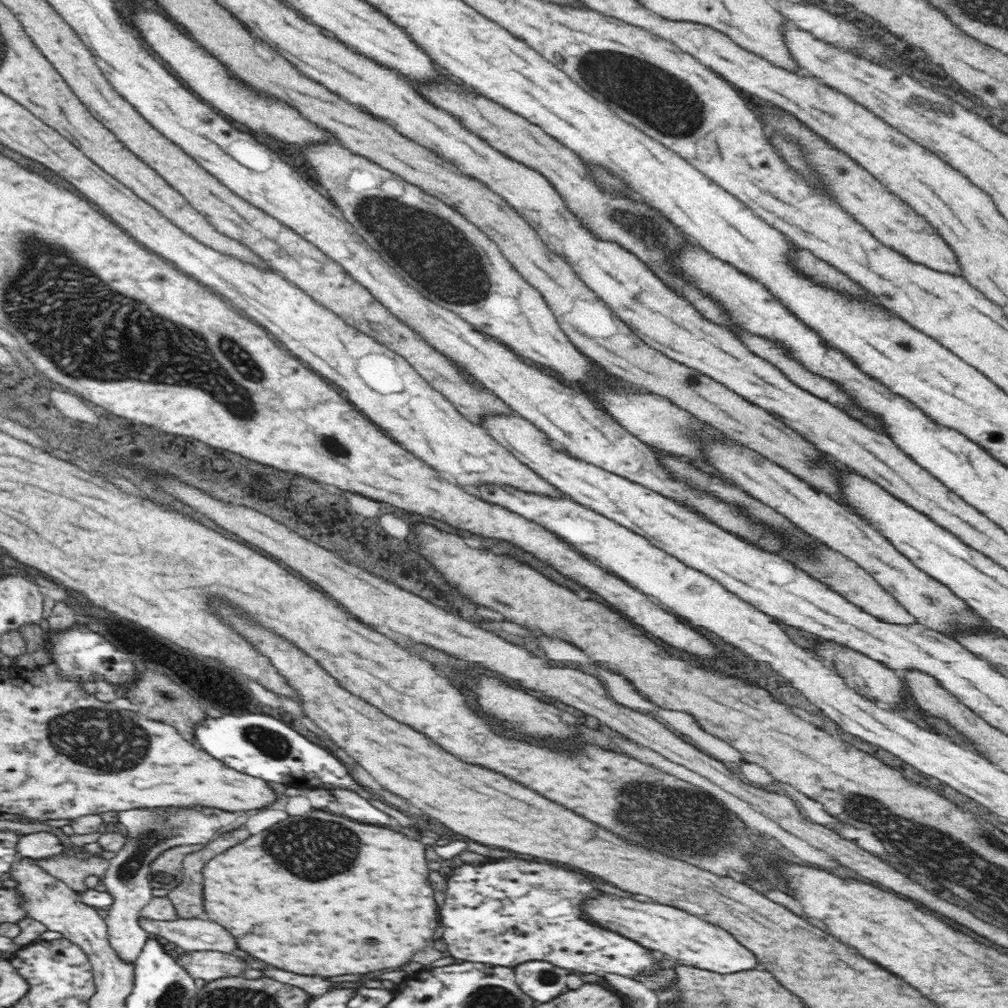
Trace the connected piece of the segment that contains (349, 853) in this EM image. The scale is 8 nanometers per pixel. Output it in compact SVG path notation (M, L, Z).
M324 809L312 810L308 816L290 816L272 826L266 836L249 836L242 844L230 847L224 854L217 854L204 865L203 878L203 911L208 913L208 919L230 932L238 940L239 948L252 955L252 959L294 974L342 976L398 968L402 962L410 962L412 956L420 952L420 946L428 946L428 940L438 928L424 844L408 840L390 828L360 824L344 816L324 812Z

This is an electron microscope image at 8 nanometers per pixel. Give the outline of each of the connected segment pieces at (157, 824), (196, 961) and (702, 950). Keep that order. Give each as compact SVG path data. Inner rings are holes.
M171 806L135 808L117 812L119 822L128 834L116 856L109 860L102 884L114 898L105 919L110 947L126 962L137 960L150 937L150 934L139 926L141 911L153 898L150 864L165 850L175 846L208 843L223 830L218 816L206 815L194 807L178 807L177 811L170 811L170 808Z
M188 951L184 955L178 955L176 960L194 980L202 978L206 982L228 976L243 976L244 970L249 968L241 958L213 951Z
M604 894L594 900L588 900L584 904L584 914L588 914L600 926L626 936L648 950L660 950L672 960L678 960L680 964L686 966L696 966L720 974L730 974L730 972L750 970L760 966L758 960L754 960L754 956L750 956L750 952L746 952L746 948L742 948L742 944L738 944L734 936L730 936L730 932L714 924L708 924L688 912L682 912L678 908Z

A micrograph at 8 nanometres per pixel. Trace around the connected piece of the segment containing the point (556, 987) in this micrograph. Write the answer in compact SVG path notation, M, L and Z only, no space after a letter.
M531 960L513 968L515 981L524 993L538 1002L548 1002L556 996L558 992L568 992L566 976L568 970L556 968L554 964L548 962L538 962Z

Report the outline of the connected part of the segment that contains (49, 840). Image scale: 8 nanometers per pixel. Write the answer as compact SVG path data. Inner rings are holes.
M45 831L22 835L16 844L16 850L20 856L31 859L58 855L61 854L62 849L60 838Z

